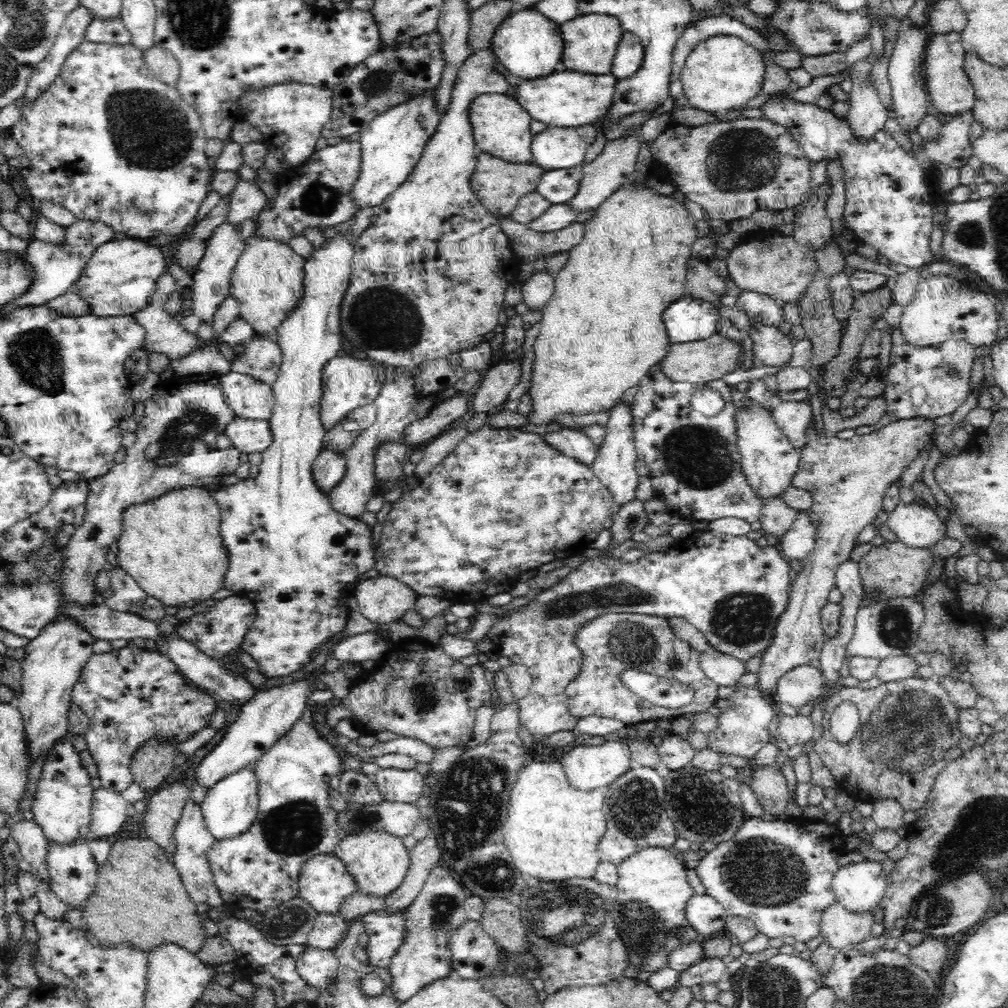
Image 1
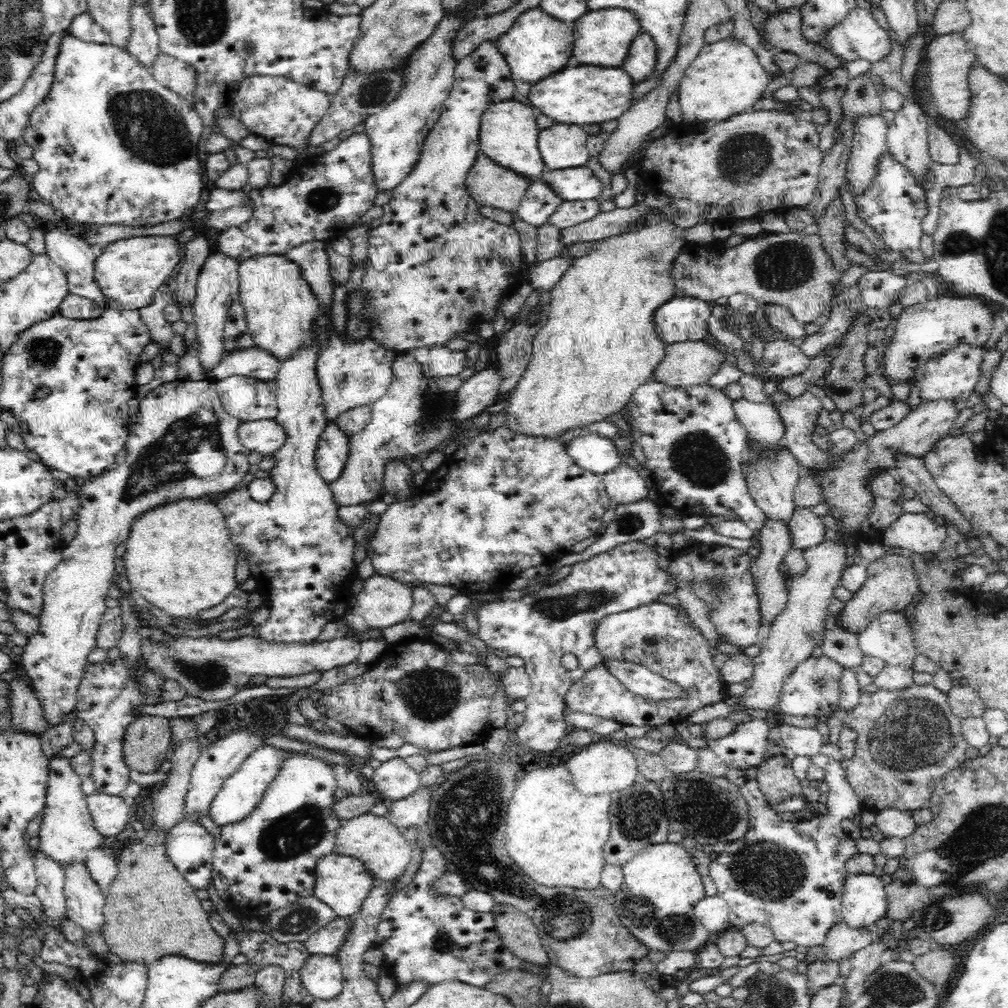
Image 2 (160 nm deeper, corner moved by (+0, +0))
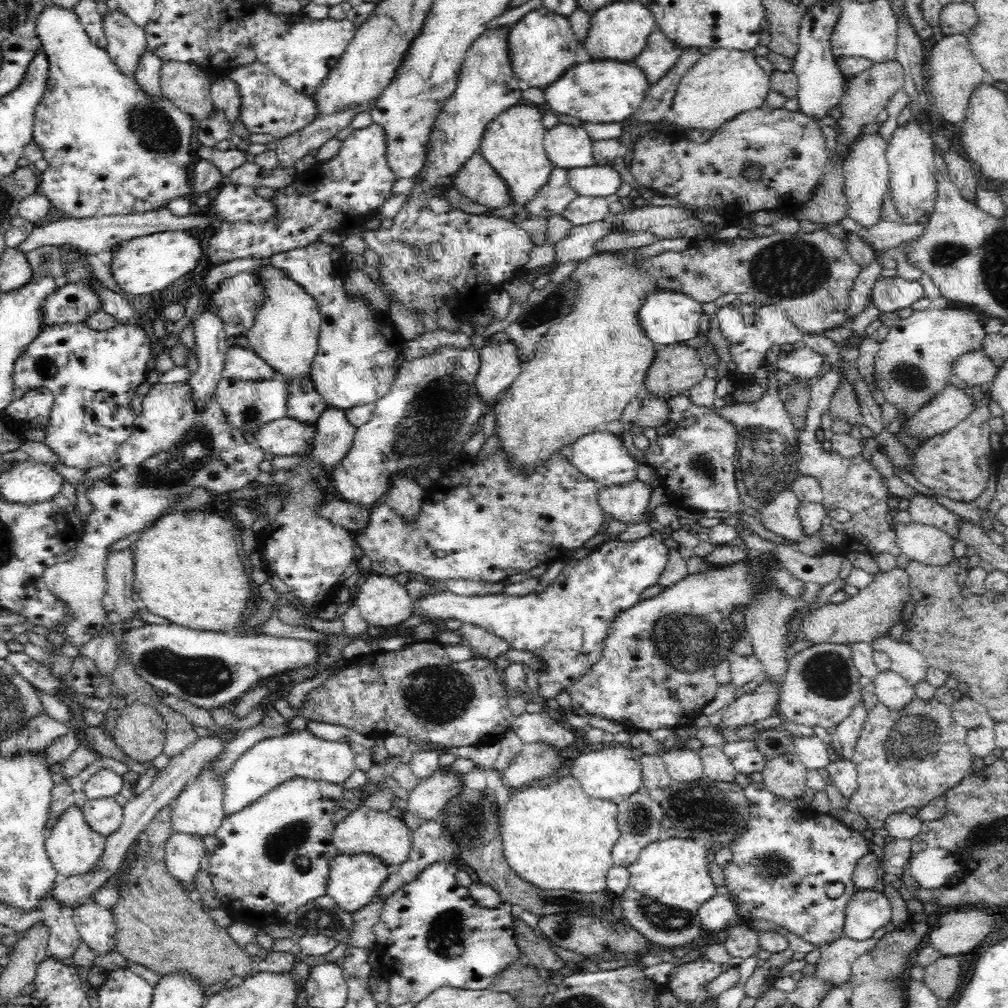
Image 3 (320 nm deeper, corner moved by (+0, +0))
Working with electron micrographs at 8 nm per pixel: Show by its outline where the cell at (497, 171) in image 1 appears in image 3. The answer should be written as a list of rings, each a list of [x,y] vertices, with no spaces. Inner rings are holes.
[[[476,151],[465,163],[464,166],[461,166],[461,169],[457,172],[457,175],[454,177],[452,187],[456,188],[458,193],[464,195],[464,197],[485,206],[486,208],[496,208],[504,205],[512,204],[510,195],[510,189],[508,185],[499,177],[499,174],[489,165],[489,162],[481,155],[479,151]]]

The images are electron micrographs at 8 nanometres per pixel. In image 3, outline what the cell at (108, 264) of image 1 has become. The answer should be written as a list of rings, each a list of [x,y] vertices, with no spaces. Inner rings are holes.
[[[185,230],[160,231],[124,241],[116,247],[116,252],[106,258],[108,267],[118,287],[126,297],[139,294],[157,295],[159,291],[171,287],[178,278],[192,272],[203,256],[205,246],[196,233]]]

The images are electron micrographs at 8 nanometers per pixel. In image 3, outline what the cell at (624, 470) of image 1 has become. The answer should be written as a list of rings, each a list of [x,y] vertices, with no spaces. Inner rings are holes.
[[[638,479],[628,484],[604,486],[599,493],[599,505],[607,518],[621,520],[626,525],[639,524],[644,520],[653,490]]]

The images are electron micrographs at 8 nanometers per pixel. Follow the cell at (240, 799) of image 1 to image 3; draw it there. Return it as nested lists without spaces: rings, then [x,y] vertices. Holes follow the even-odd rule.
[[[294,729],[262,739],[244,751],[244,754],[241,754],[234,762],[234,766],[222,777],[224,813],[228,816],[241,811],[276,786],[280,786],[282,782],[288,782],[292,778],[342,784],[356,770],[354,763],[356,756],[357,754],[350,747],[350,742],[345,738],[339,741],[327,741],[306,730]]]

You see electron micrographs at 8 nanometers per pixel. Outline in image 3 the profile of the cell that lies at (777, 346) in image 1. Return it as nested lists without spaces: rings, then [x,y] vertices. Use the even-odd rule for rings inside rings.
[[[803,347],[787,353],[780,352],[775,369],[790,372],[798,379],[810,379],[820,374],[824,359],[824,355],[811,348]]]

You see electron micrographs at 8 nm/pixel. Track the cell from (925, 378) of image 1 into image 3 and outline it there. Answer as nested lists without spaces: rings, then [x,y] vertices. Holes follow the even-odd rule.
[[[984,349],[962,354],[952,366],[952,376],[946,387],[954,385],[969,392],[973,386],[994,380],[998,368],[999,365],[988,357]]]

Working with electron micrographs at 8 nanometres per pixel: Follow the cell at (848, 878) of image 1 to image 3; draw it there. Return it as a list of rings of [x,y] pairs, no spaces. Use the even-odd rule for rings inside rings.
[[[856,891],[846,908],[843,936],[852,941],[873,938],[878,928],[884,928],[891,921],[892,910],[883,892]]]

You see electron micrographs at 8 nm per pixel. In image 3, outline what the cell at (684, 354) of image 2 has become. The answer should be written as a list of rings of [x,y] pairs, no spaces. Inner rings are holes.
[[[679,344],[658,347],[646,373],[645,393],[660,399],[687,394],[705,377],[705,372],[694,347]]]

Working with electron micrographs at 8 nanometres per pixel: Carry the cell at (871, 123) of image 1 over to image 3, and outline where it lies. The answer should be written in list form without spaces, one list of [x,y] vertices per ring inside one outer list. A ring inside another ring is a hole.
[[[865,134],[843,160],[847,215],[860,226],[874,226],[882,218],[882,200],[889,192],[889,162],[886,158],[887,143],[877,134]]]

